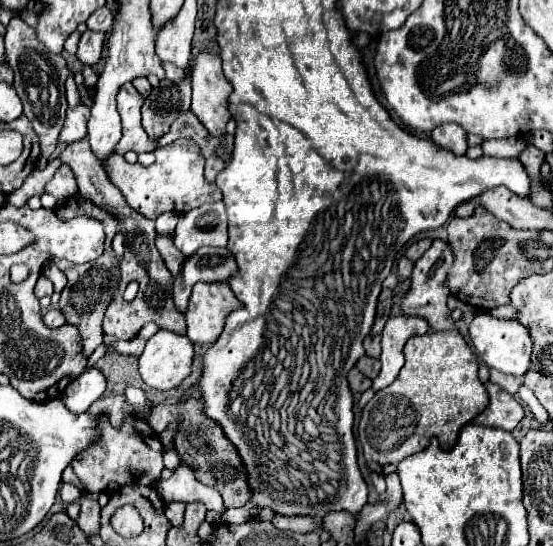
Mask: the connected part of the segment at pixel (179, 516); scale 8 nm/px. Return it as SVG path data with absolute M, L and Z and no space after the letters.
M169 503L169 505L165 507L165 515L167 515L167 519L169 519L175 527L179 527L179 525L183 523L183 513L185 513L185 505L183 505L183 503Z

